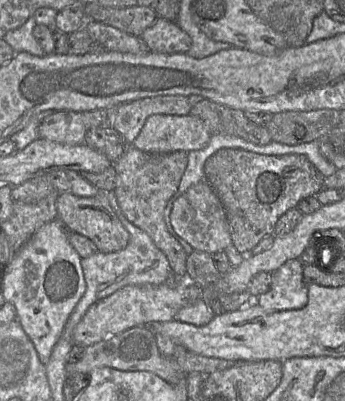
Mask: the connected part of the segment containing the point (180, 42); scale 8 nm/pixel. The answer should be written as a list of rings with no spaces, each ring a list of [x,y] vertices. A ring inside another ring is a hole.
[[[160,17],[143,31],[140,38],[148,51],[155,53],[186,53],[192,44],[190,36],[176,22]]]

